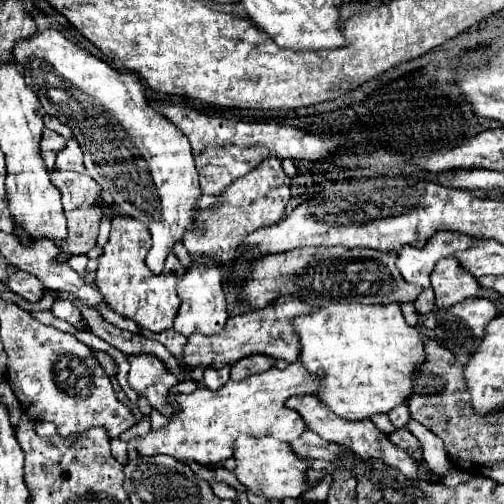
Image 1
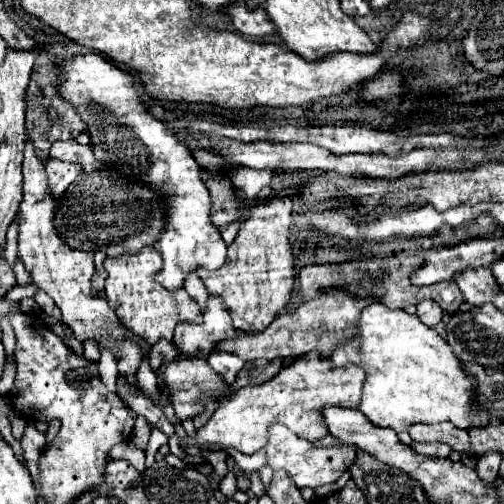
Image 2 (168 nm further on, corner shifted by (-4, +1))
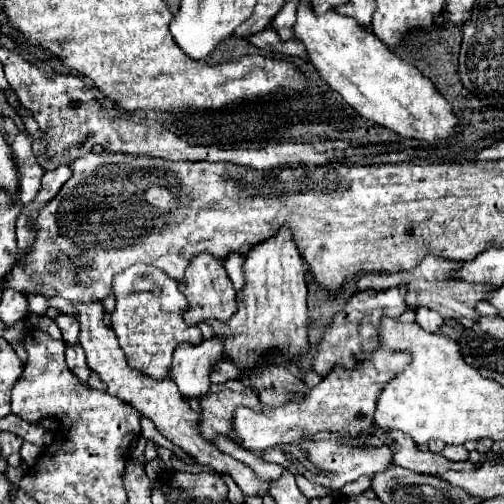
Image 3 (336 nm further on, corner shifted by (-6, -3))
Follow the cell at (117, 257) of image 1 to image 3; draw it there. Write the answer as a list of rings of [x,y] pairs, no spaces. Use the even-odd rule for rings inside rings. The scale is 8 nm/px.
[[[133,265],[125,269],[121,275],[113,279],[113,293],[115,293],[115,311],[111,313],[111,327],[117,335],[119,347],[123,349],[125,357],[131,359],[131,367],[145,371],[151,379],[165,379],[169,375],[169,365],[173,351],[179,343],[201,343],[201,331],[197,327],[187,327],[183,321],[183,313],[187,311],[187,299],[179,291],[179,285],[171,283],[171,279],[151,267],[151,265]],[[137,275],[147,275],[151,281],[161,283],[163,291],[159,297],[151,293],[133,293],[133,281]]]

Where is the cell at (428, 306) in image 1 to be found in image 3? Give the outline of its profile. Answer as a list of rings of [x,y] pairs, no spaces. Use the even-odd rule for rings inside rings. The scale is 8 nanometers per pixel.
[[[419,307],[419,309],[417,309],[417,319],[415,319],[415,323],[417,323],[421,329],[425,329],[425,331],[439,331],[441,325],[443,325],[443,317],[441,317],[437,311]]]

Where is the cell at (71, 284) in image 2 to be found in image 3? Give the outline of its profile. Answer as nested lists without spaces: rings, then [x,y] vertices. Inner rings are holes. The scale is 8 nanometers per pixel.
[[[75,303],[75,307],[79,309],[79,317],[77,317],[81,321],[79,341],[81,341],[81,347],[85,349],[87,363],[89,363],[91,371],[101,375],[101,379],[107,385],[109,395],[119,397],[121,401],[135,407],[141,415],[149,417],[155,423],[155,427],[159,429],[159,433],[163,437],[167,437],[173,445],[181,447],[189,457],[193,457],[193,461],[197,465],[207,465],[219,475],[229,475],[247,497],[255,497],[255,495],[265,497],[265,495],[269,495],[271,481],[259,479],[249,465],[245,465],[245,463],[233,459],[231,455],[219,451],[213,443],[203,439],[199,435],[199,431],[195,431],[195,423],[199,423],[199,413],[195,413],[189,407],[189,403],[179,395],[179,391],[177,391],[177,387],[175,387],[175,383],[171,379],[155,381],[155,379],[151,379],[151,377],[143,375],[141,371],[127,365],[127,359],[125,359],[125,355],[123,355],[123,351],[121,351],[121,347],[119,347],[119,343],[115,339],[115,333],[103,323],[105,309],[103,309],[101,303]]]

